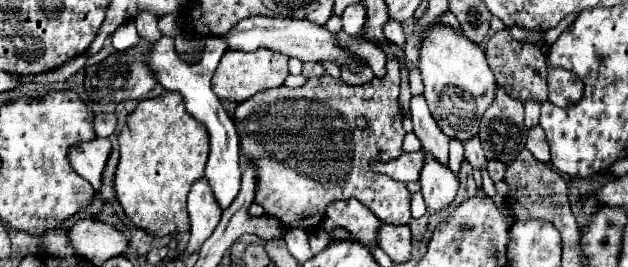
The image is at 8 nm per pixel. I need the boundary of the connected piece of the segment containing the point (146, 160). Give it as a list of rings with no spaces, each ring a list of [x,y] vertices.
[[[166,92],[138,102],[118,136],[120,160],[114,174],[116,200],[126,216],[154,234],[176,234],[190,228],[186,212],[188,188],[204,174],[208,160],[208,136],[198,120],[192,120],[178,92]]]

